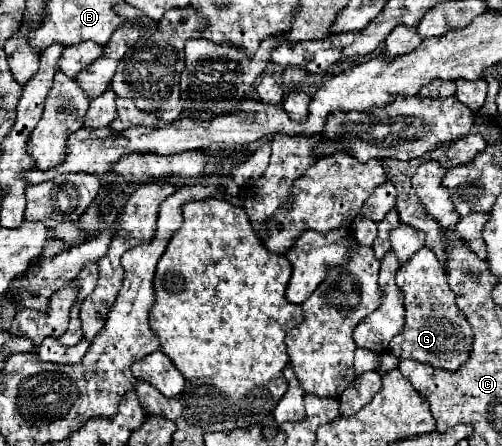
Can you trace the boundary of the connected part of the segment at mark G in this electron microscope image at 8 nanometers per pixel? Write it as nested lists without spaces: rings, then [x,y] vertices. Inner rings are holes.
[[[425,246],[415,252],[397,270],[397,286],[405,294],[405,328],[391,340],[389,350],[397,354],[397,358],[411,358],[445,370],[457,370],[471,350],[471,328],[455,304],[455,294],[435,254]]]

